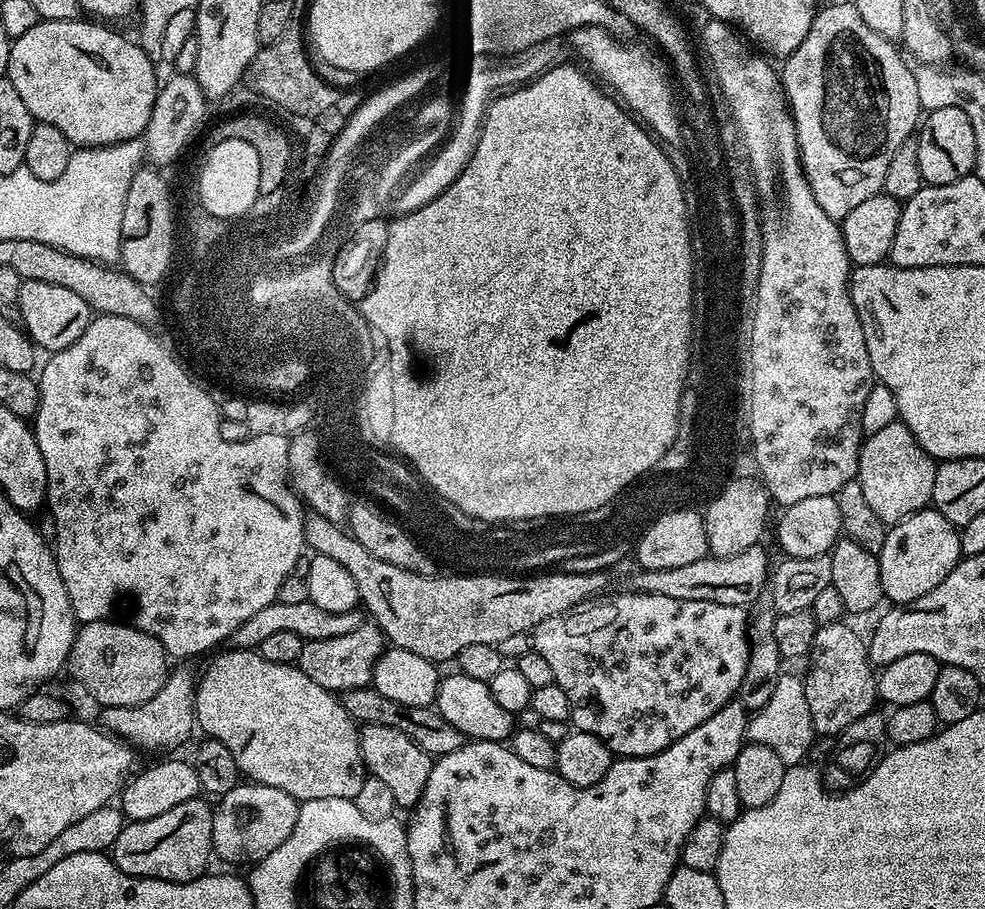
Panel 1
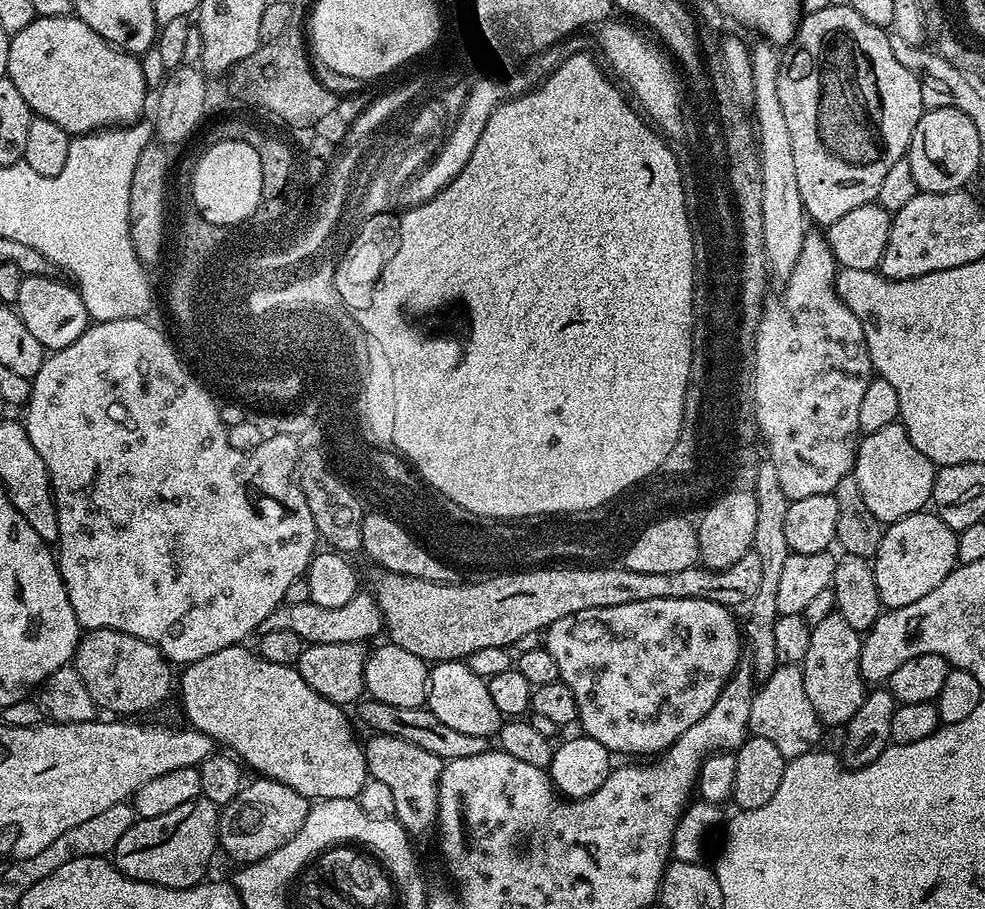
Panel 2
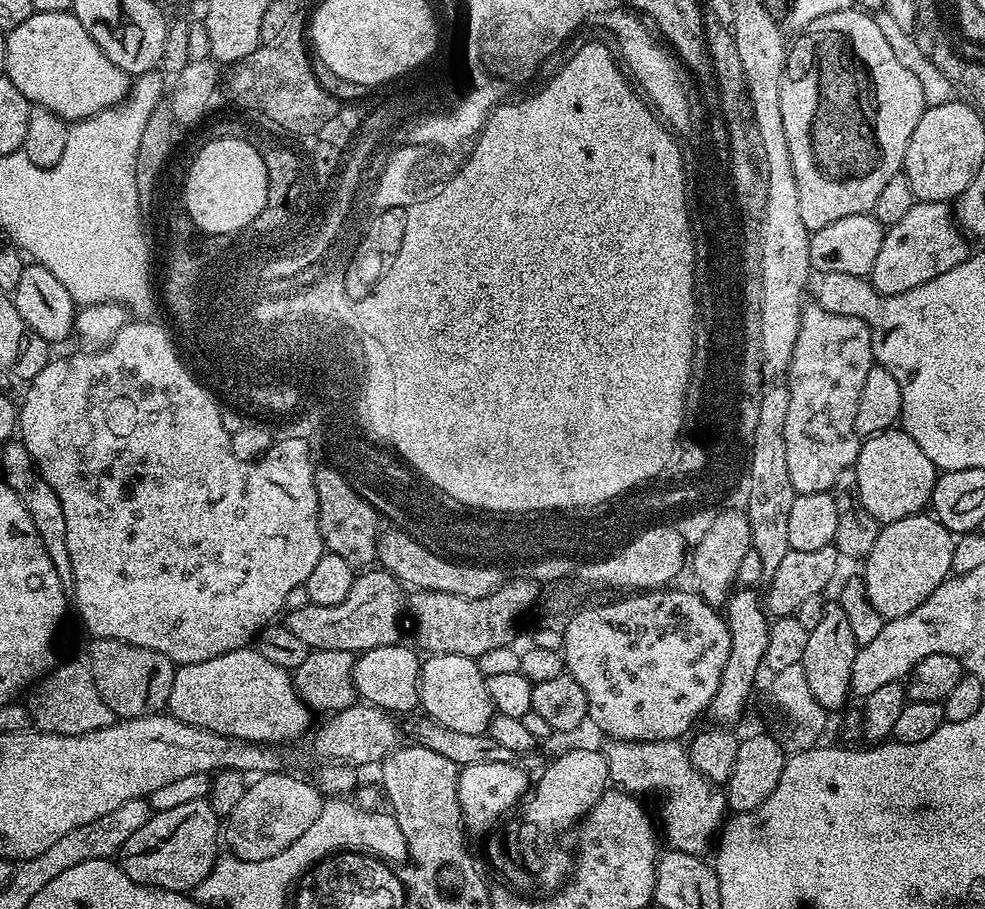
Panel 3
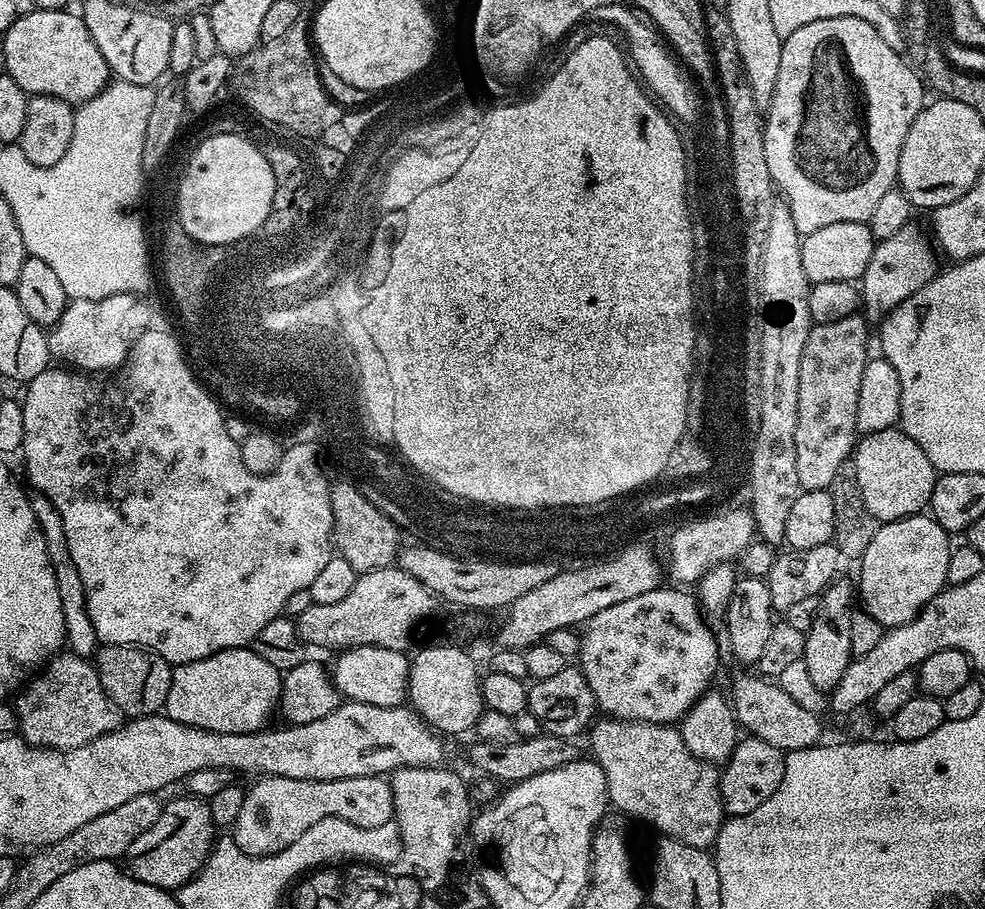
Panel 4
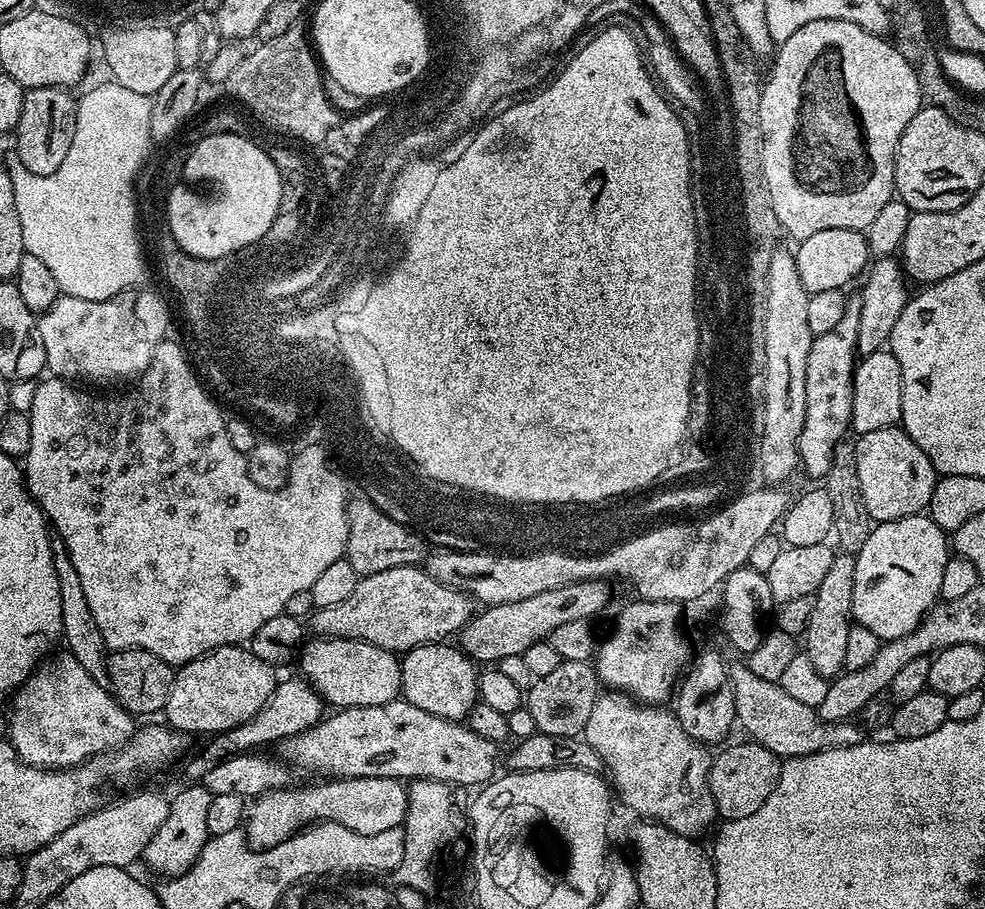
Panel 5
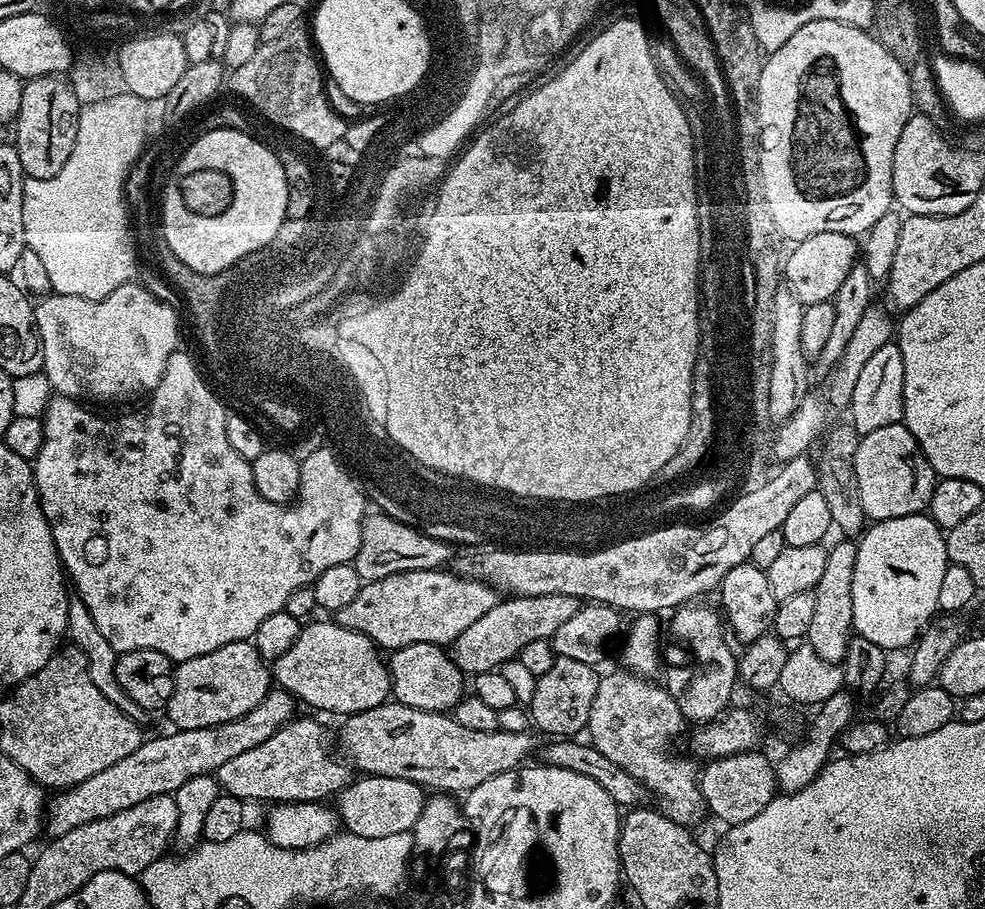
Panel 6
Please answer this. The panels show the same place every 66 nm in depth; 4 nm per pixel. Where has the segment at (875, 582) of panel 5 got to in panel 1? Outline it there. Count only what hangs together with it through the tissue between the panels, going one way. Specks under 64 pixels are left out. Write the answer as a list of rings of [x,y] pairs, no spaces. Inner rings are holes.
[[[929,506],[910,514],[904,520],[888,528],[888,537],[878,554],[880,561],[880,577],[882,578],[883,599],[896,606],[907,606],[922,598],[922,594],[930,594],[950,570],[959,564],[960,534],[957,525],[952,524]]]

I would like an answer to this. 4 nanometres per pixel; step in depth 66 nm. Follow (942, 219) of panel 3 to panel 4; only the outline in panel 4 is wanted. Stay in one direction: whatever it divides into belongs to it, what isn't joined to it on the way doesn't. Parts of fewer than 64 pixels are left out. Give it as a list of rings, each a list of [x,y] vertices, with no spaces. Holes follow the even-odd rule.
[[[916,222],[902,226],[898,234],[890,234],[890,238],[879,241],[874,254],[870,254],[870,262],[866,265],[864,275],[858,281],[863,315],[869,321],[879,322],[899,304],[906,302],[910,294],[922,290],[926,282],[936,277],[936,256],[938,257],[938,252],[929,233],[925,229],[923,232]]]

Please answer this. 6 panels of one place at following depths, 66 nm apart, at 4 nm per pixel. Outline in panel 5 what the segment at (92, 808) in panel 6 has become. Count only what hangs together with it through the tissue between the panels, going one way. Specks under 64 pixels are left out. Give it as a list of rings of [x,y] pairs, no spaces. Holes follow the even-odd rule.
[[[303,678],[296,680],[281,679],[276,689],[270,694],[270,698],[258,710],[258,714],[247,724],[231,728],[225,732],[217,732],[211,737],[212,740],[192,761],[188,764],[188,772],[192,778],[203,778],[218,762],[222,762],[228,756],[235,756],[241,752],[263,747],[262,744],[277,745],[290,736],[297,736],[300,732],[319,724],[326,712],[326,705],[321,700],[316,689]]]

